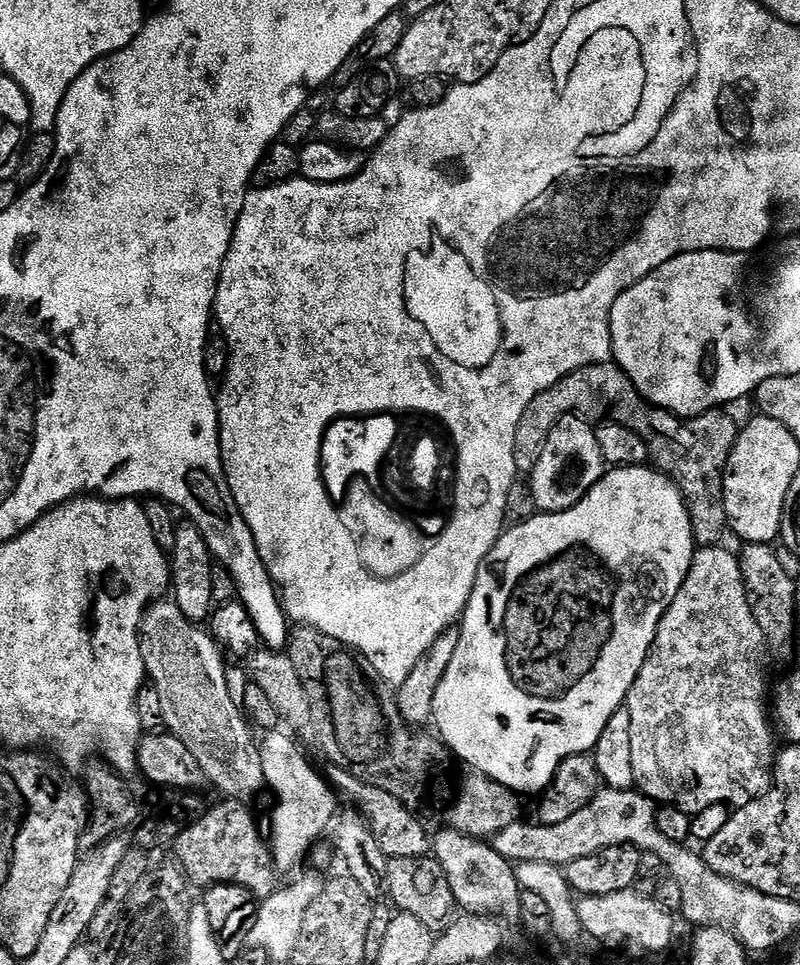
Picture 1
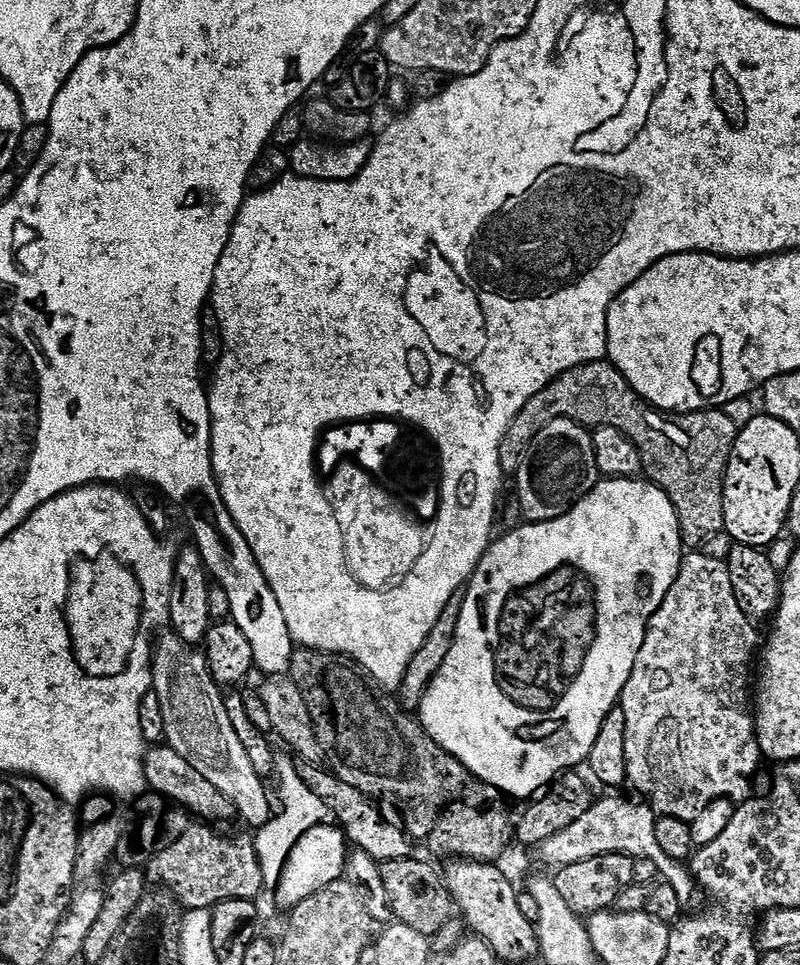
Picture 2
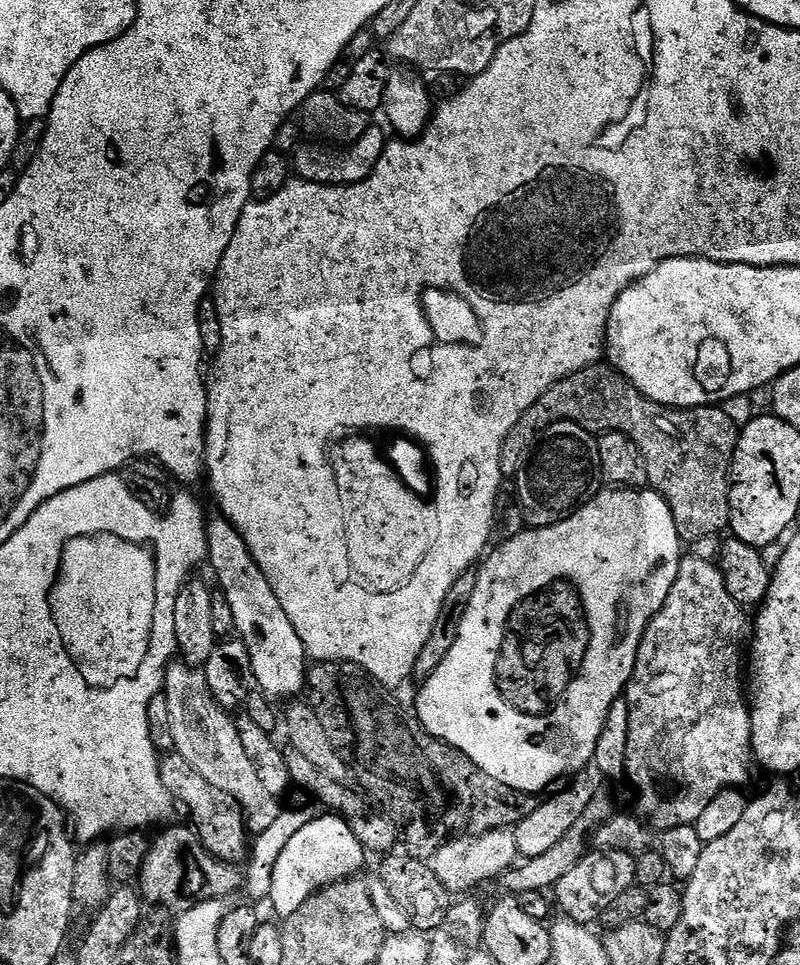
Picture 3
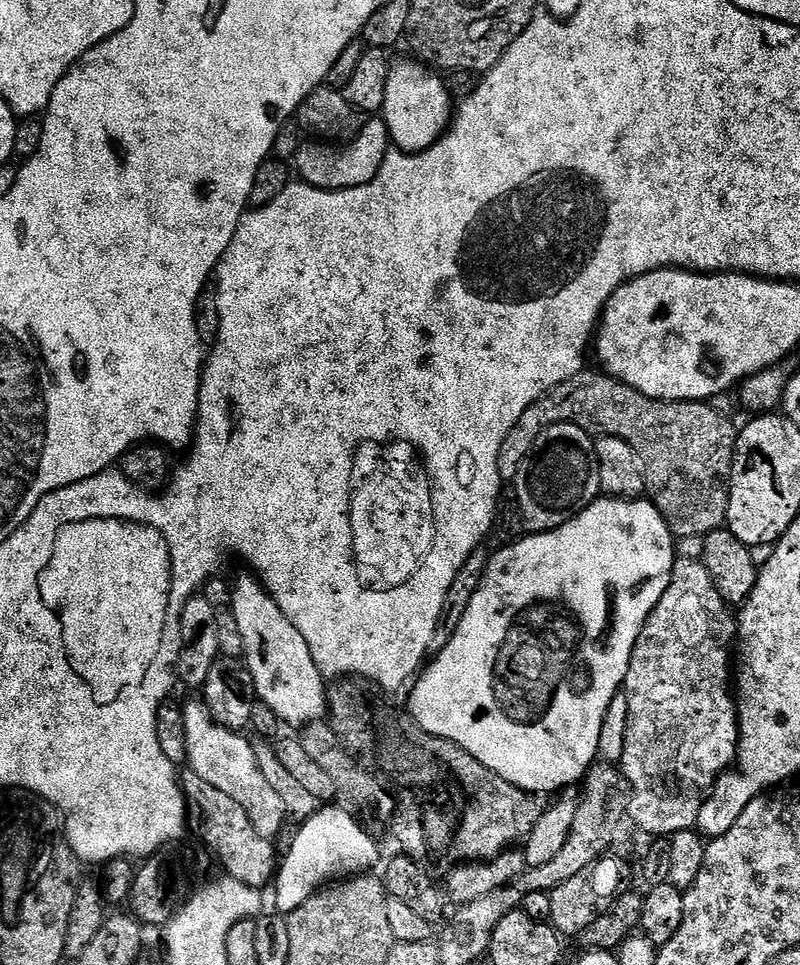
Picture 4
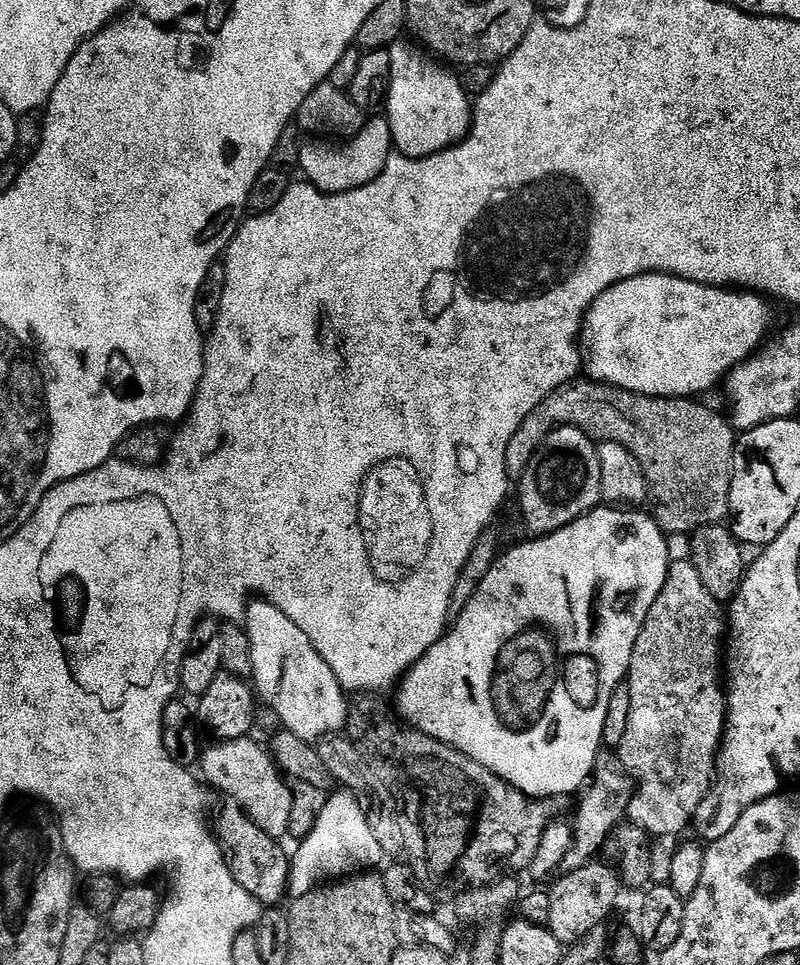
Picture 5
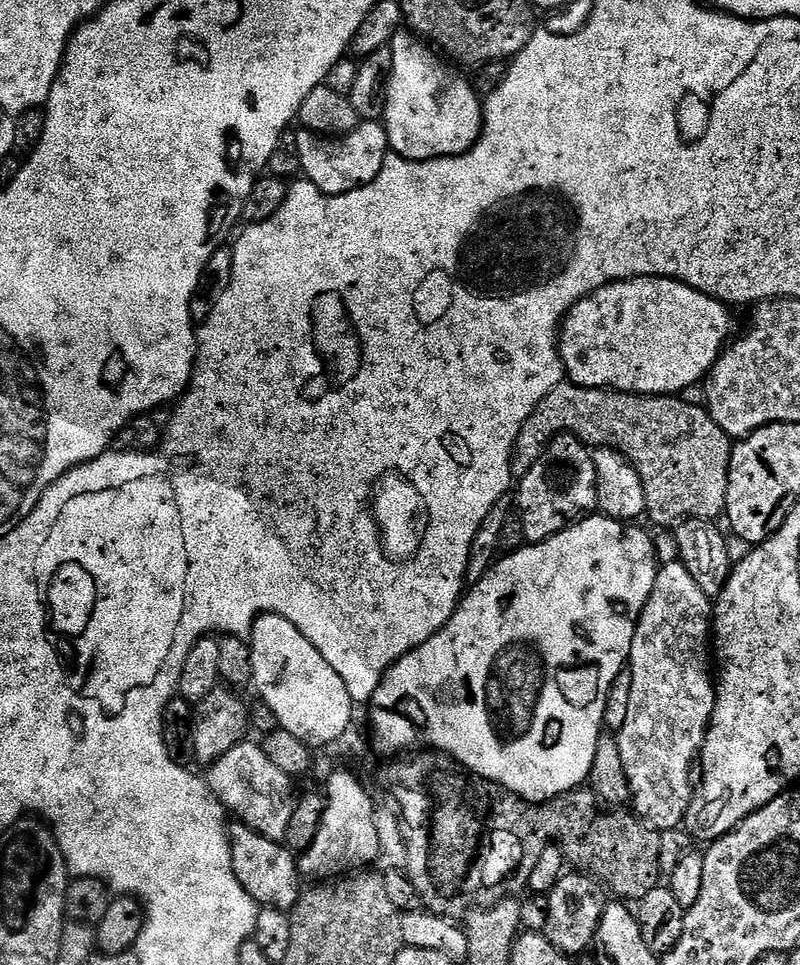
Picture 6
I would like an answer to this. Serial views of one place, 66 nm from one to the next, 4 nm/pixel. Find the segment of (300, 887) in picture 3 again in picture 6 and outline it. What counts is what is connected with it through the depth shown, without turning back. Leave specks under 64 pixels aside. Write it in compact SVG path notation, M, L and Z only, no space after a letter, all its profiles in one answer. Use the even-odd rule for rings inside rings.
M345 775L345 780L332 780L326 791L324 816L321 818L320 829L313 844L299 857L301 877L312 879L312 882L328 882L357 870L367 869L381 859L380 838L373 816L373 797L363 788L361 781L352 775Z

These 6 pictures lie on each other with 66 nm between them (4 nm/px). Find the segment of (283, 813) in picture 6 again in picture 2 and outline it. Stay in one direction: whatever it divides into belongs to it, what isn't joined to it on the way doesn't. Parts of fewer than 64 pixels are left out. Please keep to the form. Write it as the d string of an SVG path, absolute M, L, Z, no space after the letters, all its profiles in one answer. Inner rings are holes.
M174 634L167 635L160 641L155 641L152 658L152 687L158 694L158 702L162 702L167 747L178 750L178 754L182 754L182 758L186 758L186 762L190 762L190 766L194 766L194 770L198 770L198 774L206 778L206 782L218 786L218 790L222 790L222 794L226 794L226 798L230 798L230 802L236 807L239 819L244 819L252 830L259 830L273 817L274 804L272 800L268 801L268 792L264 789L265 781L254 772L253 763L250 762L241 739L234 732L233 723L230 722L224 705L225 693L212 677L207 655Z

